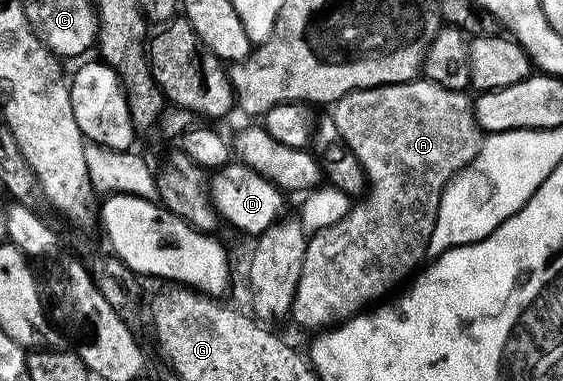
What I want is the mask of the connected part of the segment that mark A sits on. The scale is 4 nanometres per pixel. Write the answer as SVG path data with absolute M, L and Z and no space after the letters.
M418 79L398 85L380 85L374 89L357 89L335 102L331 109L333 122L340 140L344 142L352 158L358 161L365 173L367 192L352 206L345 218L339 219L333 226L321 229L308 238L307 251L303 255L303 269L299 271L299 283L295 287L295 295L293 296L291 321L302 325L305 329L313 329L312 331L324 331L334 325L340 325L342 321L348 321L350 317L355 317L358 313L368 310L371 303L380 302L384 298L381 296L392 285L399 284L405 276L408 278L426 260L431 231L435 227L435 219L443 191L454 175L462 172L466 167L472 166L483 144L483 133L477 127L477 118L473 116L473 101L468 95L469 93L465 91L447 90L428 79Z

